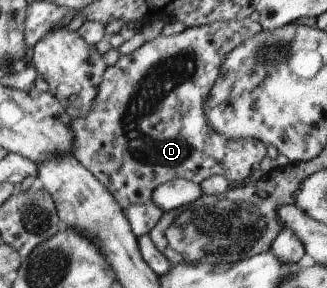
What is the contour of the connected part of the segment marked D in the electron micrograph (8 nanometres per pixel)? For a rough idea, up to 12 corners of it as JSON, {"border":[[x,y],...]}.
{"border":[[248,17],[158,35],[104,69],[70,154],[123,215],[172,179],[266,156],[205,100]]}

